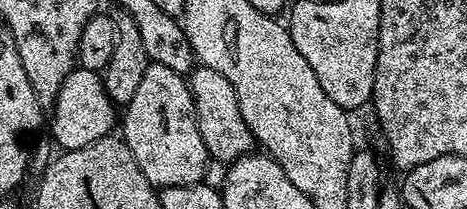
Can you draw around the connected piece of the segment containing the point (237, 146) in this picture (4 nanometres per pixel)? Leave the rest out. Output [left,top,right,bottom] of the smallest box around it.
[187,64,254,163]

